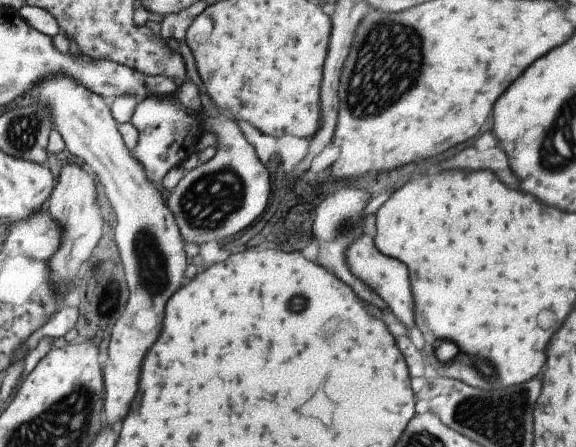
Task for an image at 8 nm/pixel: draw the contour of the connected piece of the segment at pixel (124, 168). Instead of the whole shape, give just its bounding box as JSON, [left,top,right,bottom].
[30,74,188,428]

